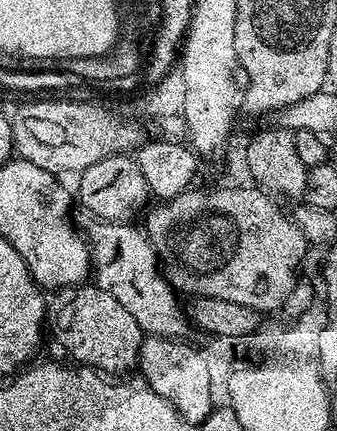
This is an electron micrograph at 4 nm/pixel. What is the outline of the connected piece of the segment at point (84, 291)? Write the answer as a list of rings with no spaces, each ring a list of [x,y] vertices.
[[[95,284],[70,286],[52,299],[47,310],[47,322],[51,334],[70,354],[74,363],[85,368],[92,368],[105,376],[125,376],[141,360],[141,339],[143,331],[135,324],[135,316]]]

